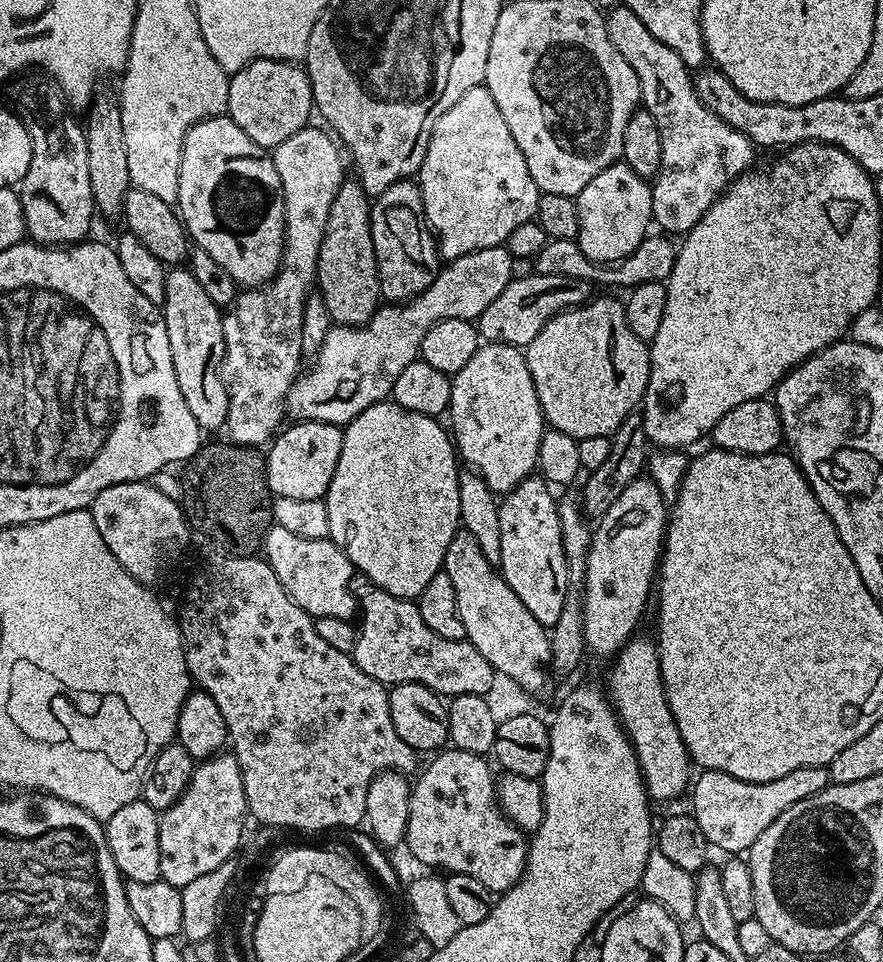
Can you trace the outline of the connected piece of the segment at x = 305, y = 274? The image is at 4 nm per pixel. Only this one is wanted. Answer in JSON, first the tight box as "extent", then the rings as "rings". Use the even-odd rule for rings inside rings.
{"extent":[220,126,346,446],"rings":[[[309,126],[298,130],[298,134],[290,134],[286,142],[271,149],[270,155],[278,170],[284,195],[284,256],[280,260],[280,269],[267,284],[241,291],[232,307],[223,313],[224,361],[220,373],[228,395],[226,432],[232,435],[229,436],[231,443],[241,446],[261,446],[260,444],[264,443],[267,445],[277,435],[281,427],[280,419],[286,416],[288,391],[292,389],[292,384],[302,368],[300,351],[304,301],[310,295],[308,287],[313,287],[316,279],[318,254],[326,222],[330,218],[330,208],[334,206],[334,196],[338,194],[346,179],[346,160],[342,155],[341,145],[323,127],[320,128]]]}

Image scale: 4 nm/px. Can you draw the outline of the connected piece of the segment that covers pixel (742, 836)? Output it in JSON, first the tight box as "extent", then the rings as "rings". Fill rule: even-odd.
{"extent":[690,766,828,854],"rings":[[[802,766],[798,770],[790,770],[790,774],[782,774],[782,778],[774,778],[770,782],[746,782],[734,778],[725,772],[710,772],[707,770],[695,777],[690,788],[692,808],[690,814],[702,826],[702,834],[706,834],[709,845],[713,849],[721,848],[724,854],[747,853],[754,842],[762,835],[762,830],[778,818],[794,802],[802,802],[802,798],[810,798],[828,787],[827,767]]]}

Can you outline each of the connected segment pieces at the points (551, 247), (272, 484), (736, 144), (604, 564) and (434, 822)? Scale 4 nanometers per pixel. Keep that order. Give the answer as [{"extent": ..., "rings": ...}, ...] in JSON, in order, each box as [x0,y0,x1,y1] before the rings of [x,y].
[{"extent":[534,234,676,290],"rings":[[[649,234],[645,236],[644,241],[625,258],[617,260],[611,266],[601,266],[595,264],[576,244],[575,240],[554,240],[549,239],[548,244],[534,257],[535,271],[541,276],[565,276],[566,278],[578,278],[600,284],[621,284],[624,290],[631,290],[637,284],[654,282],[655,280],[667,281],[670,270],[674,270],[676,261],[675,243],[671,244],[669,237],[664,234]]]},{"extent":[264,420,343,499],"rings":[[[301,420],[286,428],[271,441],[269,452],[266,452],[264,469],[268,489],[273,497],[325,499],[334,478],[334,466],[338,466],[338,454],[342,454],[343,427],[317,420]]]},{"extent":[606,6,754,234],"rings":[[[617,6],[612,13],[607,13],[606,23],[610,42],[614,42],[614,50],[630,62],[630,70],[634,70],[640,83],[641,105],[654,117],[658,138],[662,138],[660,171],[651,181],[655,227],[668,234],[689,232],[714,201],[753,167],[754,145],[738,130],[726,126],[718,114],[702,106],[692,85],[693,73],[666,42],[658,42],[658,38],[646,30],[634,10]]]},{"extent":[583,478,670,657],"rings":[[[638,478],[634,482],[630,482],[630,486],[626,486],[626,490],[622,490],[622,494],[614,502],[614,506],[610,506],[610,510],[606,510],[604,516],[599,517],[597,526],[595,525],[592,533],[592,544],[589,547],[589,554],[585,562],[585,578],[583,586],[584,596],[584,643],[587,651],[597,652],[600,656],[615,657],[616,653],[624,647],[627,640],[637,635],[640,619],[644,616],[644,607],[648,604],[648,591],[653,591],[654,581],[658,576],[658,565],[662,559],[662,549],[664,546],[664,538],[668,527],[668,518],[670,515],[669,505],[666,503],[666,497],[658,490],[658,486],[650,478]]]},{"extent":[404,746,529,894],"rings":[[[451,746],[437,751],[429,760],[432,761],[425,766],[424,773],[422,768],[411,785],[410,810],[404,835],[406,848],[412,851],[414,859],[429,864],[432,867],[429,869],[445,868],[448,874],[461,872],[470,878],[478,878],[478,882],[482,882],[482,886],[489,888],[493,894],[512,888],[524,872],[529,837],[500,808],[496,800],[497,777],[492,776],[493,765],[488,765],[484,756]]]}]

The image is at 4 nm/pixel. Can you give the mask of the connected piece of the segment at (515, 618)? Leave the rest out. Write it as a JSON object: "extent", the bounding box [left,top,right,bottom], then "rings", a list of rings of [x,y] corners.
{"extent":[442,530,550,694],"rings":[[[461,530],[454,534],[454,538],[450,538],[450,546],[446,546],[446,558],[442,571],[450,574],[450,583],[454,585],[454,598],[458,598],[458,614],[462,614],[462,626],[466,626],[467,639],[476,647],[478,654],[482,654],[482,658],[486,658],[486,662],[490,662],[490,666],[497,672],[514,678],[514,681],[527,692],[537,694],[542,691],[544,683],[547,682],[548,676],[550,677],[549,629],[542,627],[538,618],[534,618],[534,614],[530,614],[530,610],[522,606],[518,594],[510,590],[510,586],[500,575],[497,565],[489,562],[482,554],[478,542],[474,542],[474,534]]]}

